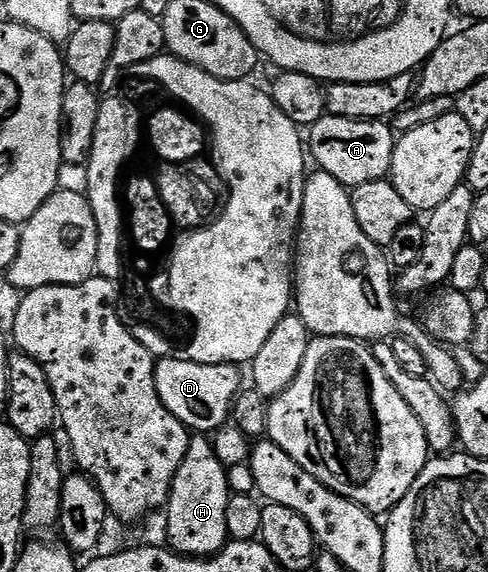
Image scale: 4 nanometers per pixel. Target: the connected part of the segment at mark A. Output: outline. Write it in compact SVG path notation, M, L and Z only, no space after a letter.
M350 117L319 119L307 133L307 149L317 160L316 168L333 175L346 187L356 187L372 181L383 181L393 167L395 133L385 121L356 121Z

